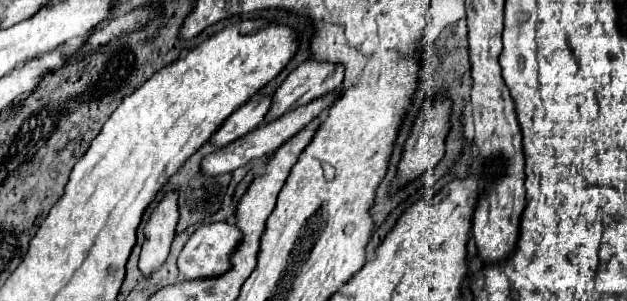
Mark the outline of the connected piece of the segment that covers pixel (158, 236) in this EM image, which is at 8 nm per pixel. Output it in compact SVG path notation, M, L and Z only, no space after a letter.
M170 189L162 197L162 201L154 207L146 227L144 227L144 245L140 253L140 271L142 275L150 275L166 261L170 243L176 233L178 223L178 191Z

